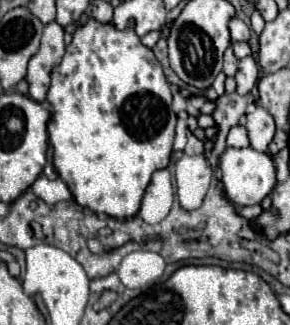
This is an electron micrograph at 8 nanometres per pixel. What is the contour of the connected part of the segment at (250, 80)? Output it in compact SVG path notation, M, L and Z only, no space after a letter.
M245 57L239 61L239 69L235 75L237 81L237 93L239 95L247 95L253 91L253 87L257 85L259 79L259 65L255 63L253 57Z

